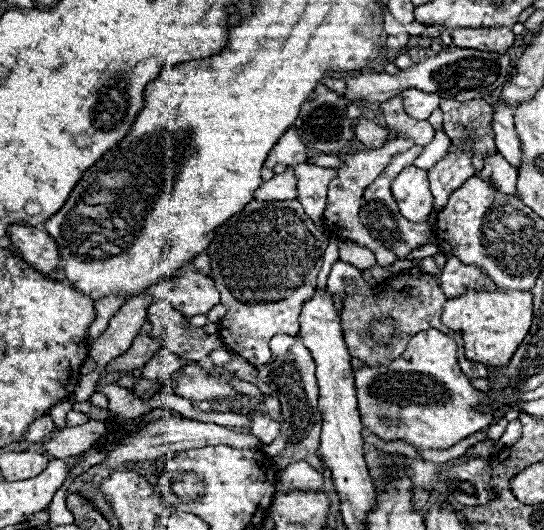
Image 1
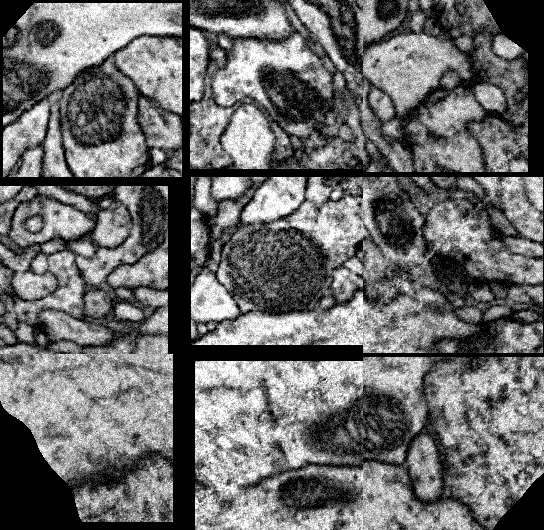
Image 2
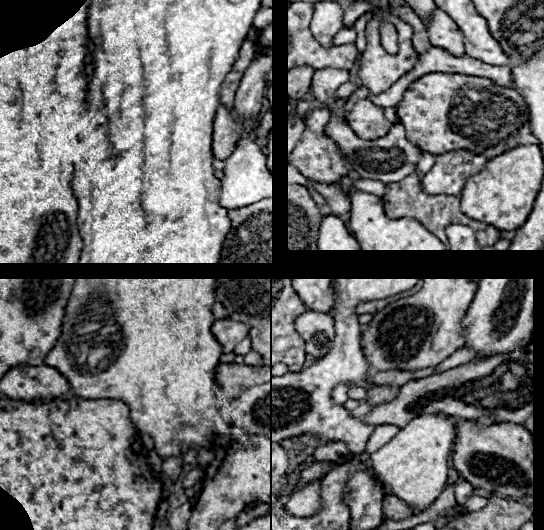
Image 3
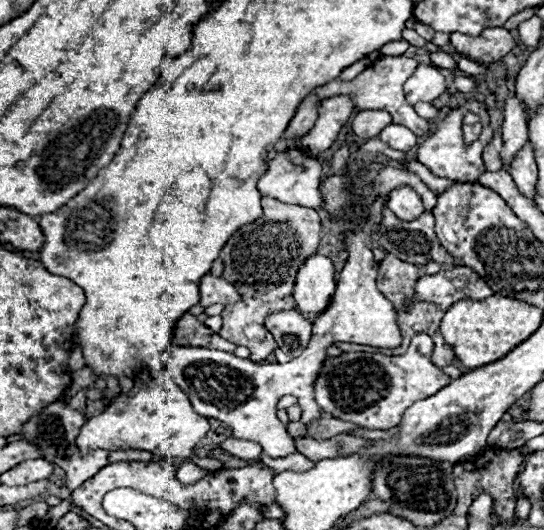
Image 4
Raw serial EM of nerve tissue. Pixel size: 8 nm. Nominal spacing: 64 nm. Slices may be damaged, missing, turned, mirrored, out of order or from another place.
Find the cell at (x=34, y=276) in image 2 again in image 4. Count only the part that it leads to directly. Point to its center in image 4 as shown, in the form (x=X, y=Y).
(x=426, y=84)

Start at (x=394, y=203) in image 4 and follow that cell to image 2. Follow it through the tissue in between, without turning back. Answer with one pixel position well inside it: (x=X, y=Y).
(x=113, y=224)

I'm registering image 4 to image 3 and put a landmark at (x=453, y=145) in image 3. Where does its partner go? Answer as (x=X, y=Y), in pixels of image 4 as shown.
(x=468, y=262)

